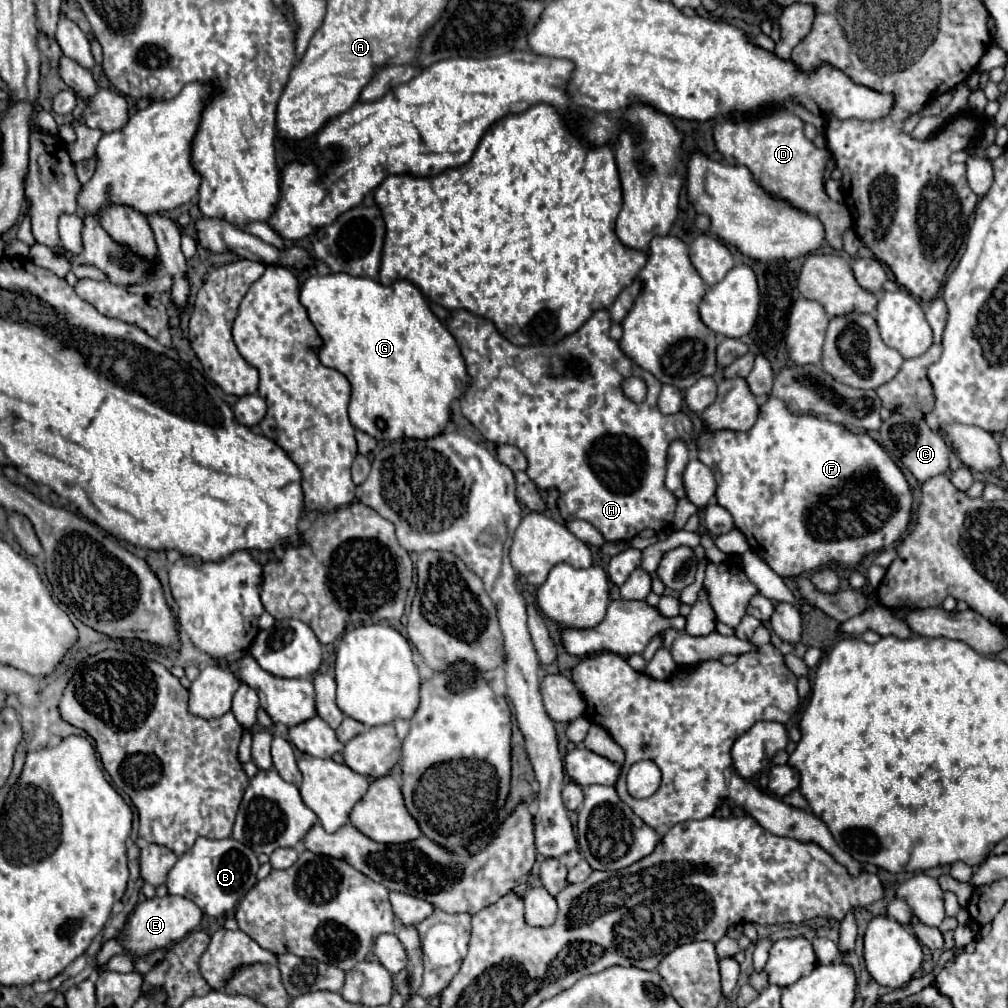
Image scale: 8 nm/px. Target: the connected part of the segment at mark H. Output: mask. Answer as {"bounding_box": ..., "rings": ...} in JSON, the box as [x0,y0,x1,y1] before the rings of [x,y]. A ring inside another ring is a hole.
{"bounding_box":[446,309,692,541],"rings":[[[464,309],[452,311],[446,327],[458,341],[468,373],[472,375],[472,385],[460,401],[464,417],[488,441],[496,445],[516,445],[526,455],[526,473],[538,489],[556,487],[560,491],[558,509],[564,521],[584,519],[592,523],[606,541],[632,541],[642,529],[654,529],[656,533],[670,529],[676,497],[664,485],[666,455],[672,441],[692,439],[692,421],[686,413],[662,415],[658,411],[656,399],[662,383],[620,353],[618,341],[608,337],[610,323],[610,313],[602,309],[562,341],[532,347],[516,347],[504,341],[492,321]],[[626,377],[640,377],[646,383],[648,395],[644,403],[638,405],[622,393],[622,381]]]}

